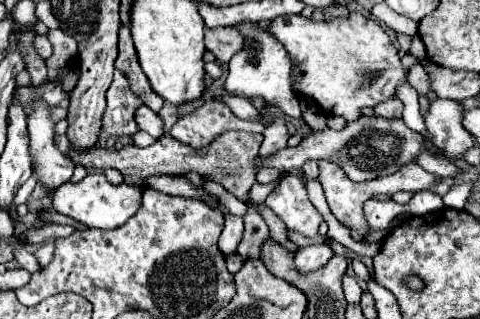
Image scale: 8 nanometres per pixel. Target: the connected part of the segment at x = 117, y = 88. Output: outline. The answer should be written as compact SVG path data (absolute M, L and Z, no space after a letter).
M114 71L114 81L106 93L106 101L108 107L104 113L104 131L110 137L132 137L138 133L134 113L142 101L128 89L128 79L120 71Z

